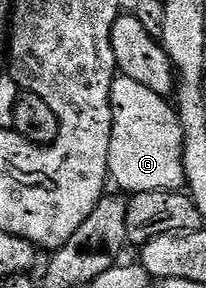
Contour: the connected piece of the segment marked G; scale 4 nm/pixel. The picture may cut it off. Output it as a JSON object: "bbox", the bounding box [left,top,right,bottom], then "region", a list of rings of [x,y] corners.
{"bbox":[107,74,187,194],"region":[[[119,74],[111,87],[111,109],[113,130],[107,163],[110,183],[124,188],[119,190],[127,194],[180,191],[186,185],[187,175],[183,165],[183,131],[172,101]]]}

